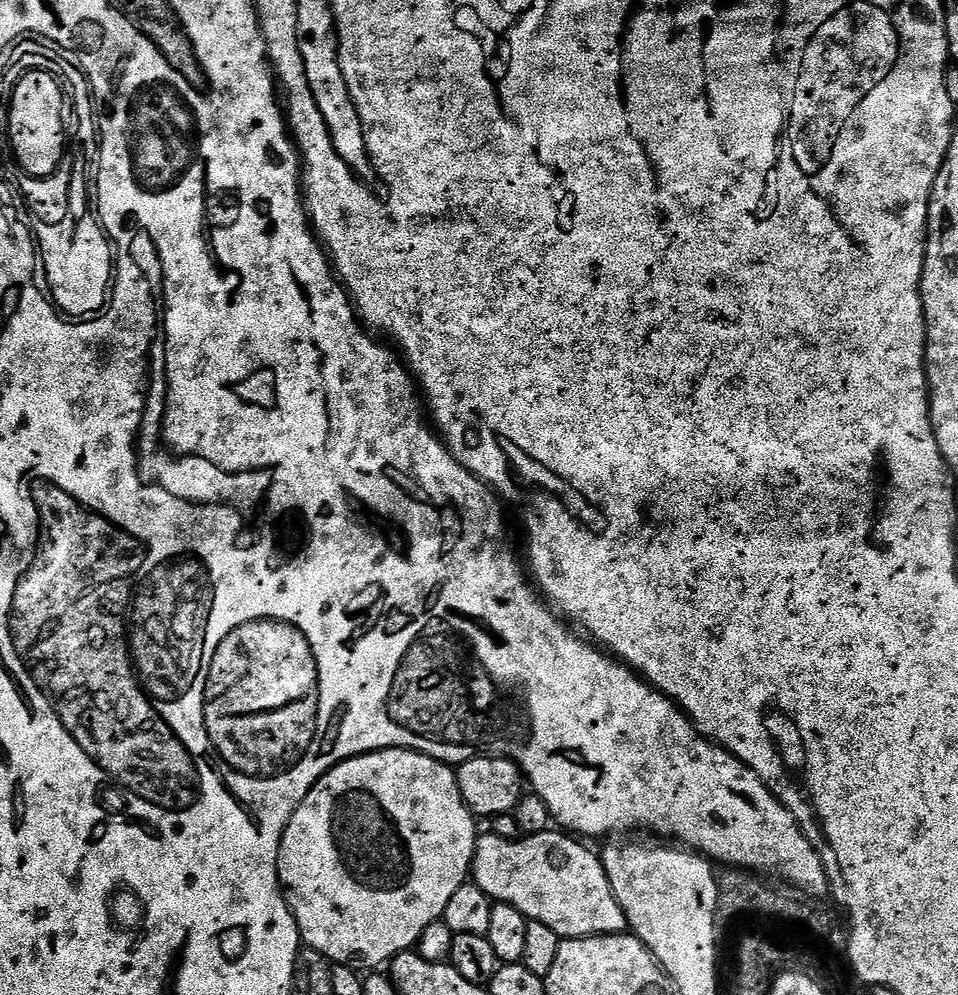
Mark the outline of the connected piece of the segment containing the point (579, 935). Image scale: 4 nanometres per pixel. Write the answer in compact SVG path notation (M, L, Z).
M560 830L524 836L519 840L507 840L491 834L481 835L476 842L470 876L493 902L514 906L523 916L542 922L542 926L550 926L550 930L562 938L581 940L587 936L618 936L627 933L629 926L626 914L622 906L618 906L614 890L610 890L603 859L597 853L595 856L584 844L587 843Z

